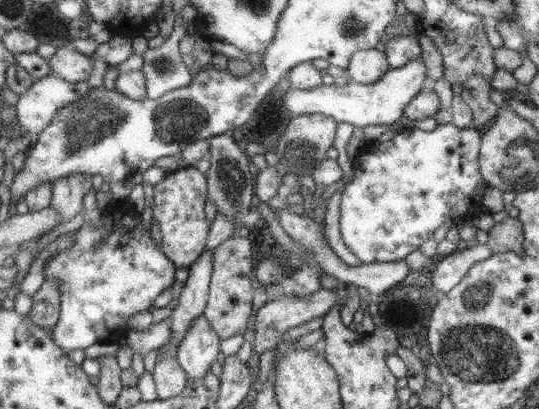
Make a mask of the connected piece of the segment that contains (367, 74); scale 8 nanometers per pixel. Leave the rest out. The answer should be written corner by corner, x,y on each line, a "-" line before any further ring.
367,49
354,52
346,68
348,80
358,84
369,85
376,82
389,70
384,52

